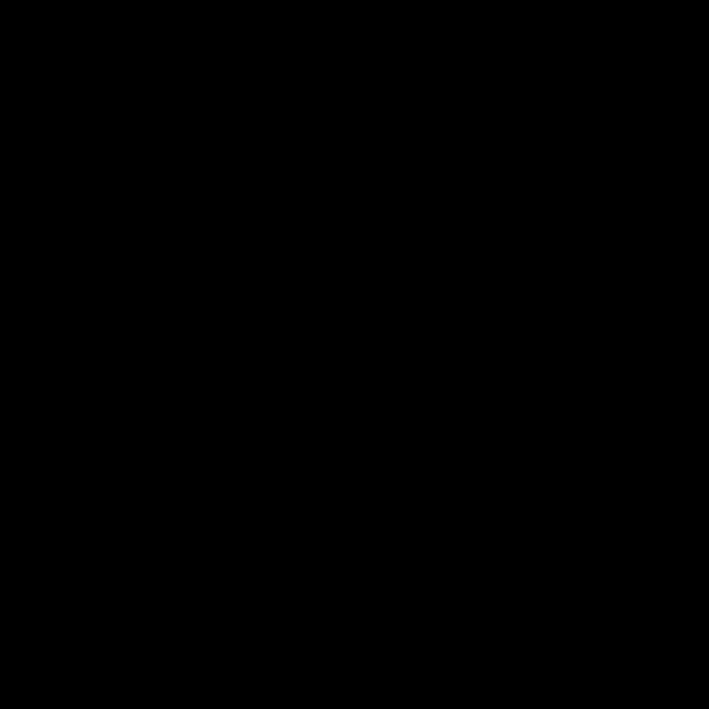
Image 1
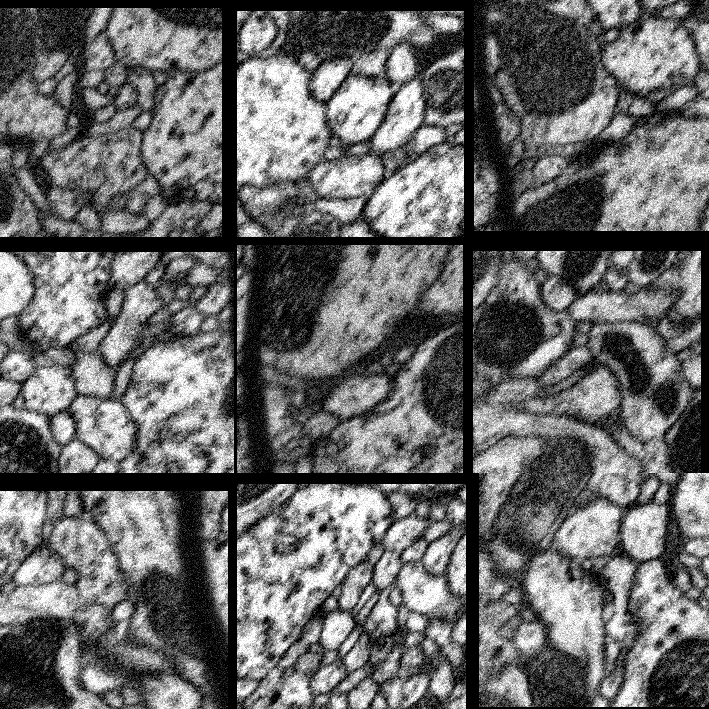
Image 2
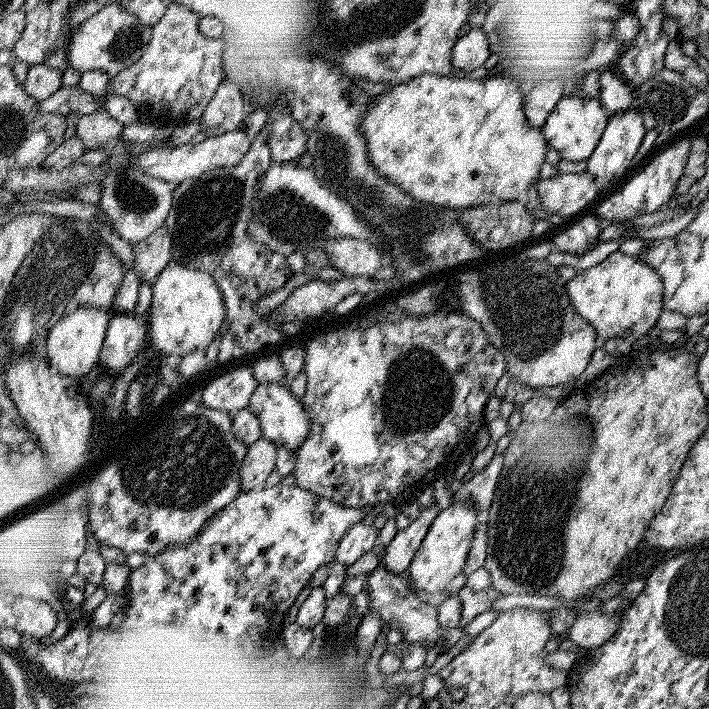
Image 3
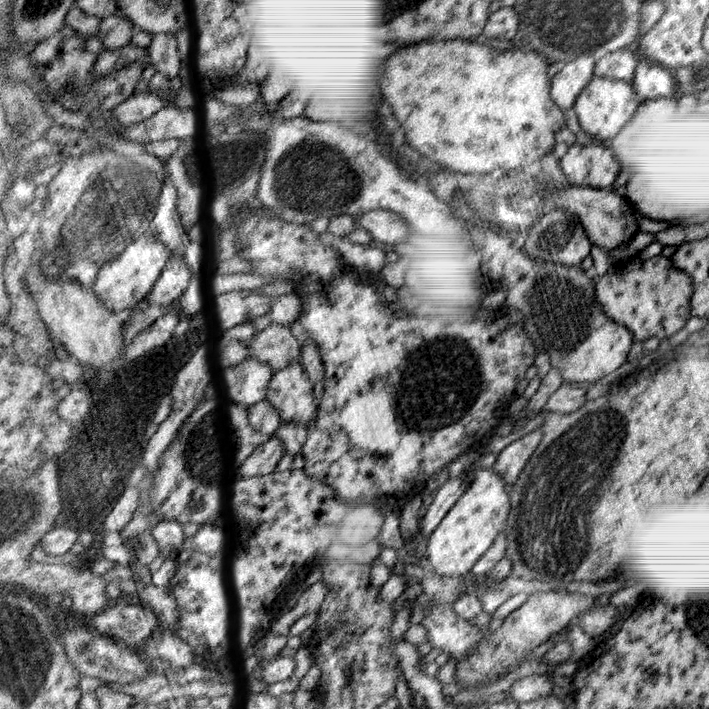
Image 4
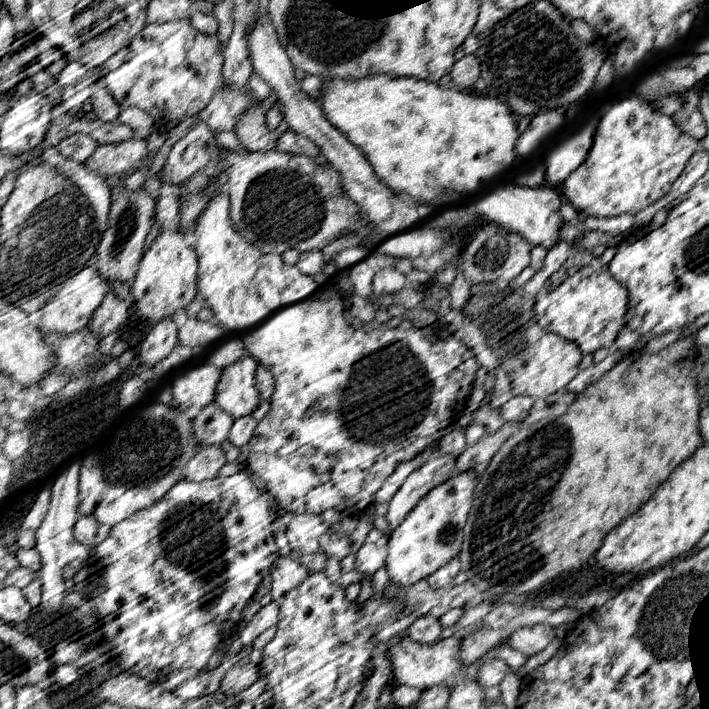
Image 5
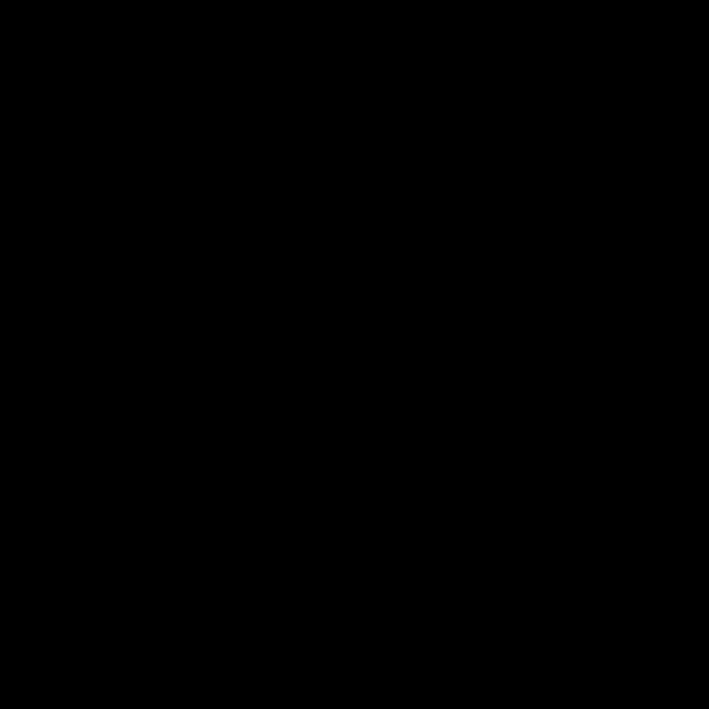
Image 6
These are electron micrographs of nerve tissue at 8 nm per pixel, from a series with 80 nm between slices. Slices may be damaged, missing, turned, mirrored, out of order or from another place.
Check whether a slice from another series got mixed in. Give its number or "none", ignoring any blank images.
none

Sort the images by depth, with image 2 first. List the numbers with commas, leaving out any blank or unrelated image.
2, 3, 4, 5

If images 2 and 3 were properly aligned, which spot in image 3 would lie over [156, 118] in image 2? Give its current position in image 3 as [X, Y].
[138, 611]

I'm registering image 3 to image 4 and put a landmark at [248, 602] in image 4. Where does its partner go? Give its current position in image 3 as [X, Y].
[248, 624]

